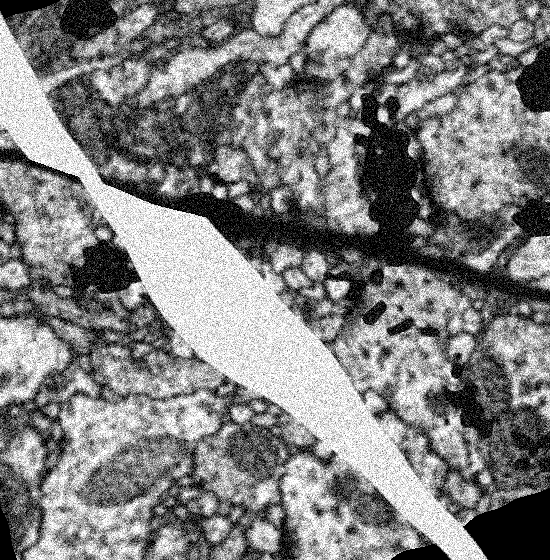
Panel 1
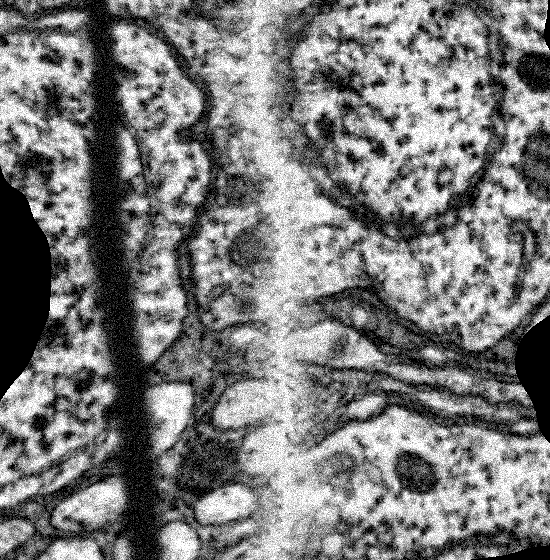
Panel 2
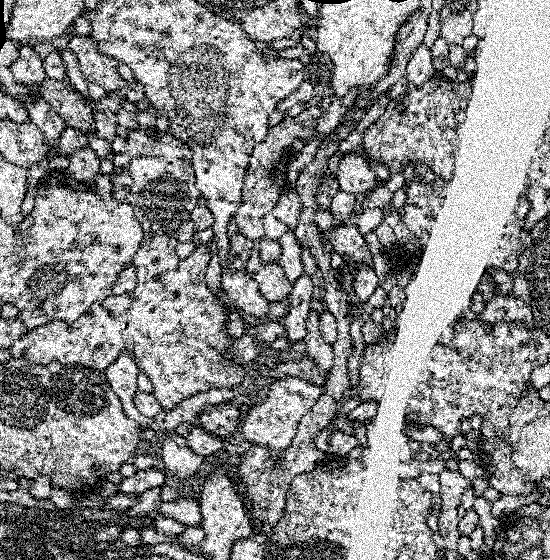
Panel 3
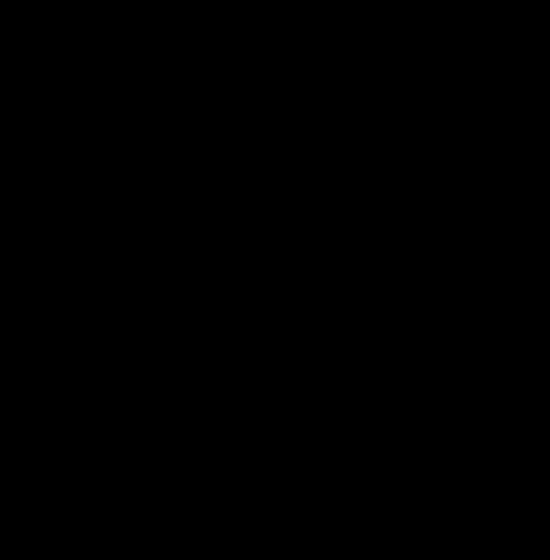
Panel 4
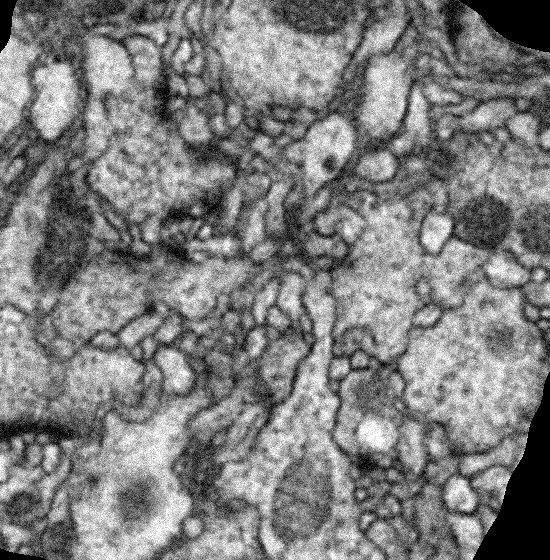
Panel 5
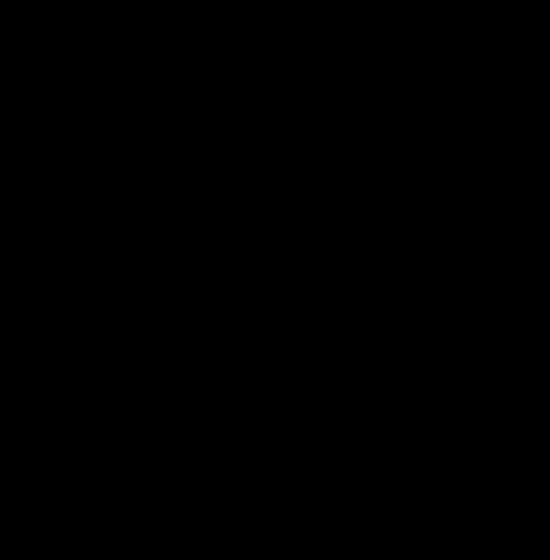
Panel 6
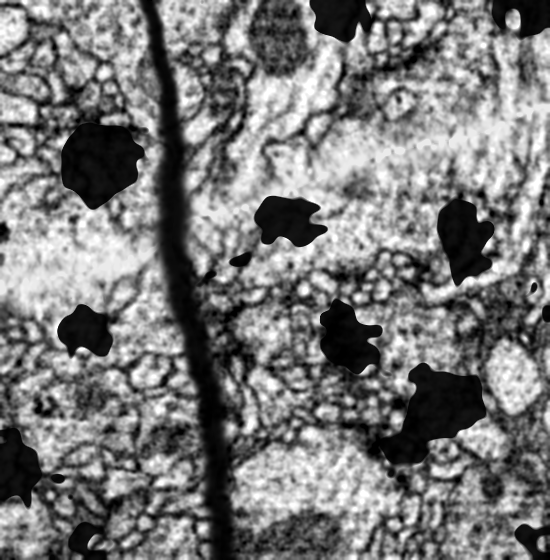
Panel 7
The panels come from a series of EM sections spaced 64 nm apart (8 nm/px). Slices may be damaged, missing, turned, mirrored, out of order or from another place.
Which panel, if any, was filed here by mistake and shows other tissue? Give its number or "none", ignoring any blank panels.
2

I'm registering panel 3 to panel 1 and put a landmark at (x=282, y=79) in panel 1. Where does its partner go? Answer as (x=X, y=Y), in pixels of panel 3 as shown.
(x=536, y=378)

